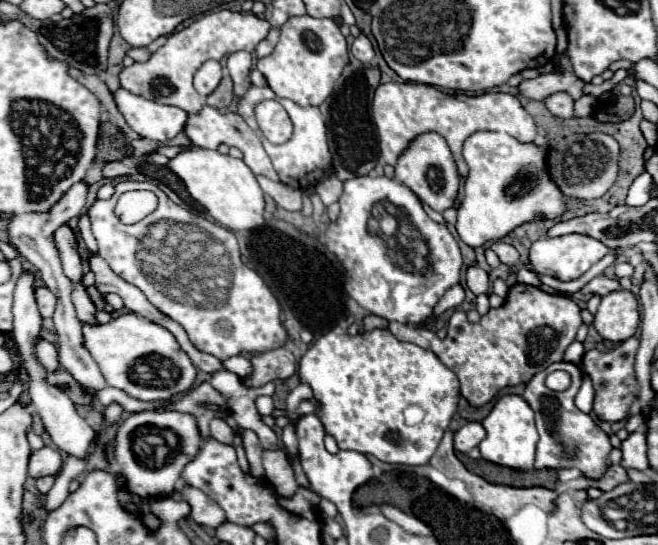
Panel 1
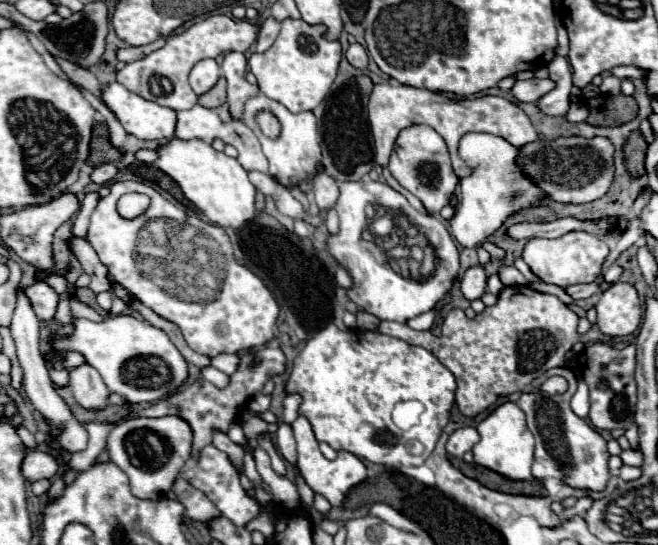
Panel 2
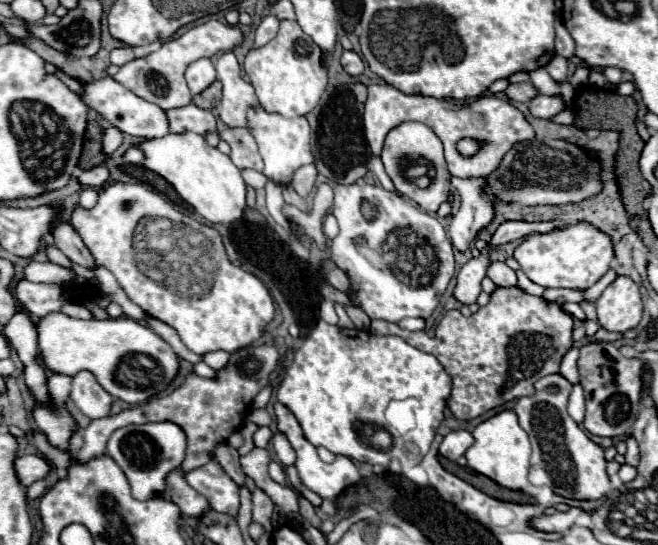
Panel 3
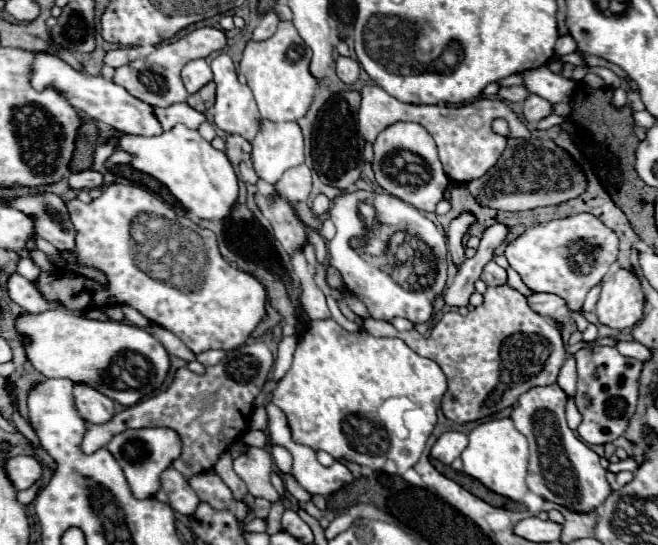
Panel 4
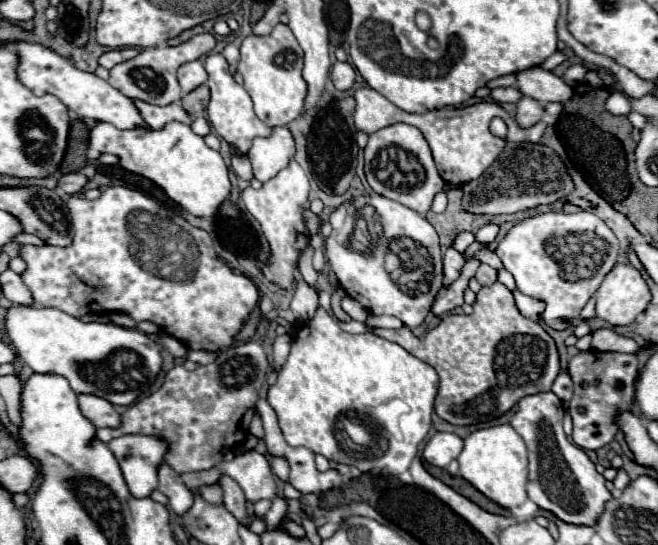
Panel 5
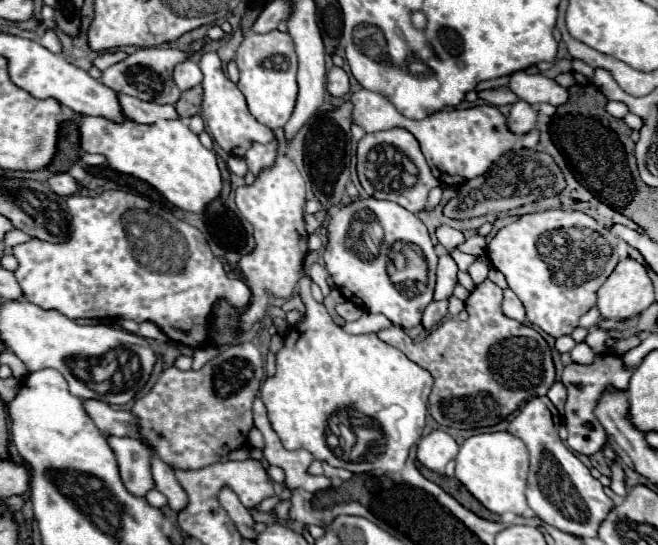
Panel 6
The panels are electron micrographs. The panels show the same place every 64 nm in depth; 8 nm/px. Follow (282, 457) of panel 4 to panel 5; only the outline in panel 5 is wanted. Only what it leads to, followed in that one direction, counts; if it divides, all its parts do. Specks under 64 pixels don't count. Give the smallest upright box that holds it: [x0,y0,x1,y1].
[270,458,288,480]

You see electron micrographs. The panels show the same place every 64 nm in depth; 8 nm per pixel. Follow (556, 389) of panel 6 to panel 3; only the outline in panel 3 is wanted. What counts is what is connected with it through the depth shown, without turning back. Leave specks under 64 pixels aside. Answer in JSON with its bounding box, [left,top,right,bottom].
[560,348,578,386]

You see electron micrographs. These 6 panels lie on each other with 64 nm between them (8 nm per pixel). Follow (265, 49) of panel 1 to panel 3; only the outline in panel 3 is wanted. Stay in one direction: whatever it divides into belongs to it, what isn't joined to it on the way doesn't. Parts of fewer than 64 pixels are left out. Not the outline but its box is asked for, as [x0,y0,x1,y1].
[254,14,280,48]

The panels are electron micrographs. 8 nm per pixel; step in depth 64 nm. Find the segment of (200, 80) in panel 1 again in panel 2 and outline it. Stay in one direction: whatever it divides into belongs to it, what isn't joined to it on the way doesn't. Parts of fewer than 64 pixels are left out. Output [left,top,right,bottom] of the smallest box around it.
[190,64,220,96]

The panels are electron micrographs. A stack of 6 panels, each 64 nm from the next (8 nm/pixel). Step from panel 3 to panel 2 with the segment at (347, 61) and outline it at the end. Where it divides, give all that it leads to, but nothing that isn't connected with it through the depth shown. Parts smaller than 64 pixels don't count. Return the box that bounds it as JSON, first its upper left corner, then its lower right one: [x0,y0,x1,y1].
[344,44,368,70]

